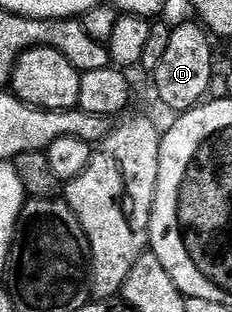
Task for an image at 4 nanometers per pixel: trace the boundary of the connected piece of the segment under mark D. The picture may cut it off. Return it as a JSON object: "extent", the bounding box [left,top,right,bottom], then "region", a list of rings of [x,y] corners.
{"extent":[152,20,214,111],"region":[[[197,20],[182,21],[171,28],[164,59],[160,59],[160,63],[152,71],[154,89],[168,108],[178,109],[177,111],[193,109],[207,96],[205,93],[214,81],[214,49],[210,44],[210,34]]]}

